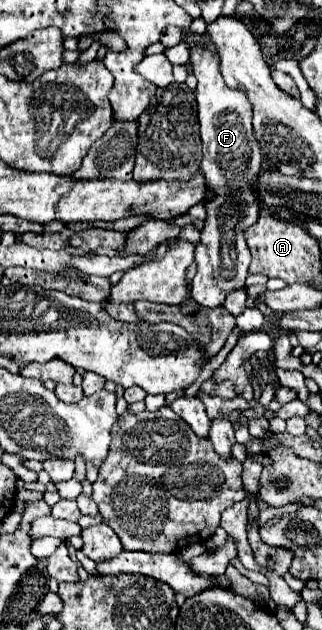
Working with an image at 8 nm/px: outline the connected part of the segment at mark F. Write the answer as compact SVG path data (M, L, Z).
M202 18L192 20L190 34L200 36L190 46L190 64L192 74L198 78L196 102L198 102L198 122L200 122L200 138L204 148L204 158L200 162L200 170L206 178L210 192L214 198L206 202L208 218L204 222L202 240L196 246L196 264L198 272L190 286L190 298L200 308L216 308L222 306L224 298L244 286L250 266L250 250L244 242L244 230L256 222L258 214L258 194L252 190L252 182L256 182L256 174L262 168L262 152L252 132L252 104L242 90L228 88L220 74L220 58L216 54L216 46L206 38L206 22Z

